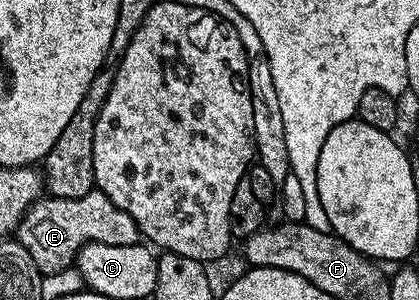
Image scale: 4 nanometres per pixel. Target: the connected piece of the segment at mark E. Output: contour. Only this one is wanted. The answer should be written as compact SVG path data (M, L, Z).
M95 190L84 194L79 200L76 198L56 198L55 196L35 200L33 206L24 214L22 221L18 223L16 240L20 246L24 246L28 250L32 262L38 267L42 276L51 276L71 267L75 263L78 251L86 244L132 246L139 243L140 233L136 222L132 222L132 218L128 218L128 214L124 214L124 210L120 210L103 192Z

